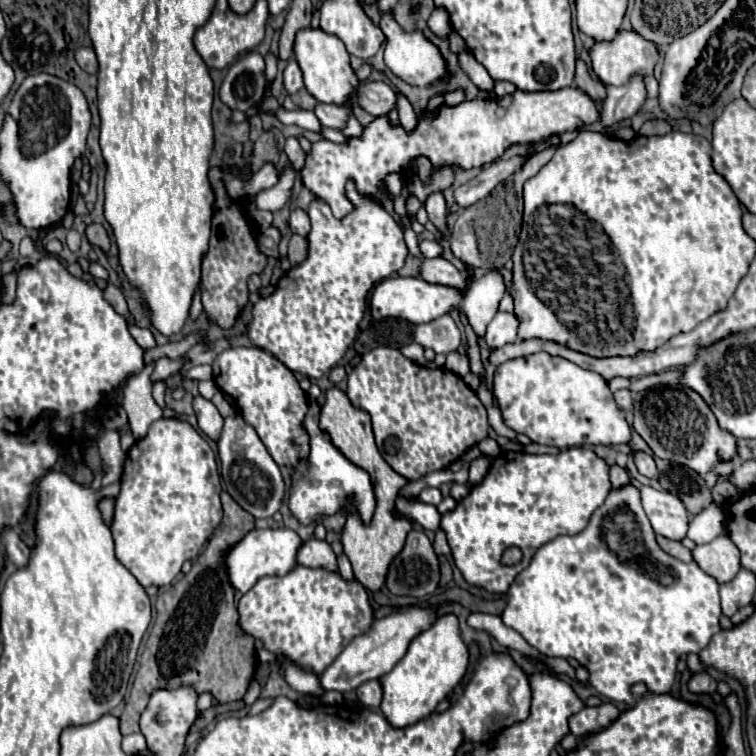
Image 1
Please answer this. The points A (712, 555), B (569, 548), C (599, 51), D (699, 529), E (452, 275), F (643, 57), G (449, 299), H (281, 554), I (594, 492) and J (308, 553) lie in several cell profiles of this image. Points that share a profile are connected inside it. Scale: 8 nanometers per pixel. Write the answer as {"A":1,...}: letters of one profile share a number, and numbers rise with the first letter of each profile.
{"A":1,"B":2,"C":3,"D":4,"E":5,"F":3,"G":6,"H":7,"I":8,"J":9}

